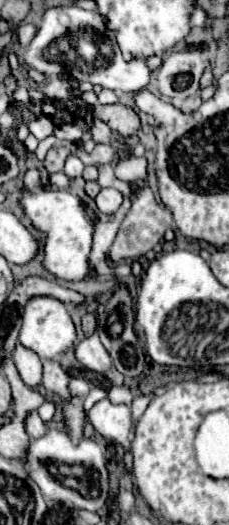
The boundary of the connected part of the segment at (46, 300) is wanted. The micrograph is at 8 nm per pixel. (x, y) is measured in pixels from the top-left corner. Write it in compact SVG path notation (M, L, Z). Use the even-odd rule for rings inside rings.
M35 297L29 301L23 313L23 327L19 333L19 343L31 351L35 351L41 359L53 359L69 349L75 341L75 327L65 309L65 305L51 297Z

